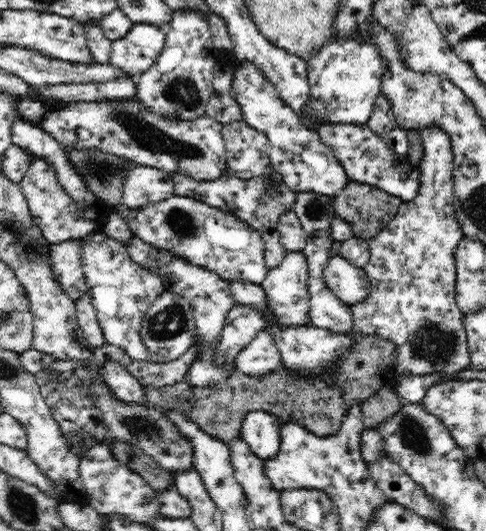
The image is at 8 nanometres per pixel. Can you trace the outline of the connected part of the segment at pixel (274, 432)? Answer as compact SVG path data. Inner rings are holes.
M250 411L245 415L240 436L263 460L272 459L280 449L282 420L268 411Z

